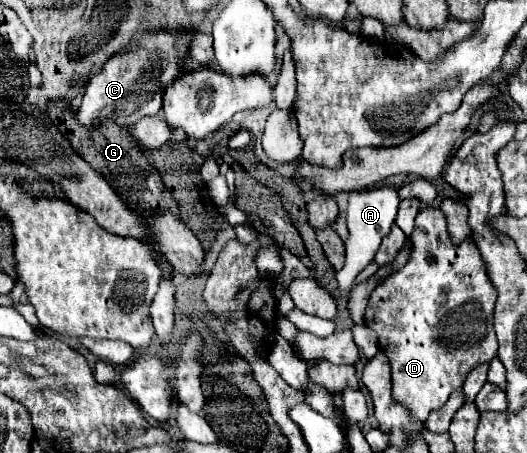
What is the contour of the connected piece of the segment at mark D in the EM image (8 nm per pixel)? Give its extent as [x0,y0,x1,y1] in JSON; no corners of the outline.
[364,206,498,422]

